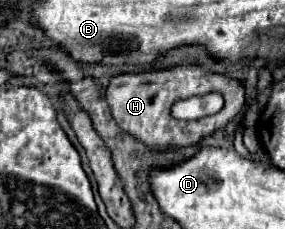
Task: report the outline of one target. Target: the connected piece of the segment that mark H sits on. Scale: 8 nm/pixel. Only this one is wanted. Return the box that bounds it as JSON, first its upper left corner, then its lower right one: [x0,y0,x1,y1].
[106,66,244,148]

